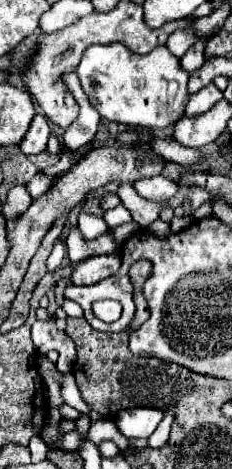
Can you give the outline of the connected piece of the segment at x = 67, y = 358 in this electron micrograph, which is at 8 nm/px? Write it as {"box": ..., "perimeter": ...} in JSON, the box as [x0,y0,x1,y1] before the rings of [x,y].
{"box":[31,320,75,372],"perimeter":[[[35,320],[35,324],[31,326],[31,336],[33,336],[35,350],[39,354],[57,350],[59,352],[57,368],[61,372],[71,372],[71,366],[75,362],[75,346],[73,346],[71,338],[65,336],[65,332],[59,332],[55,328],[53,320]]]}

